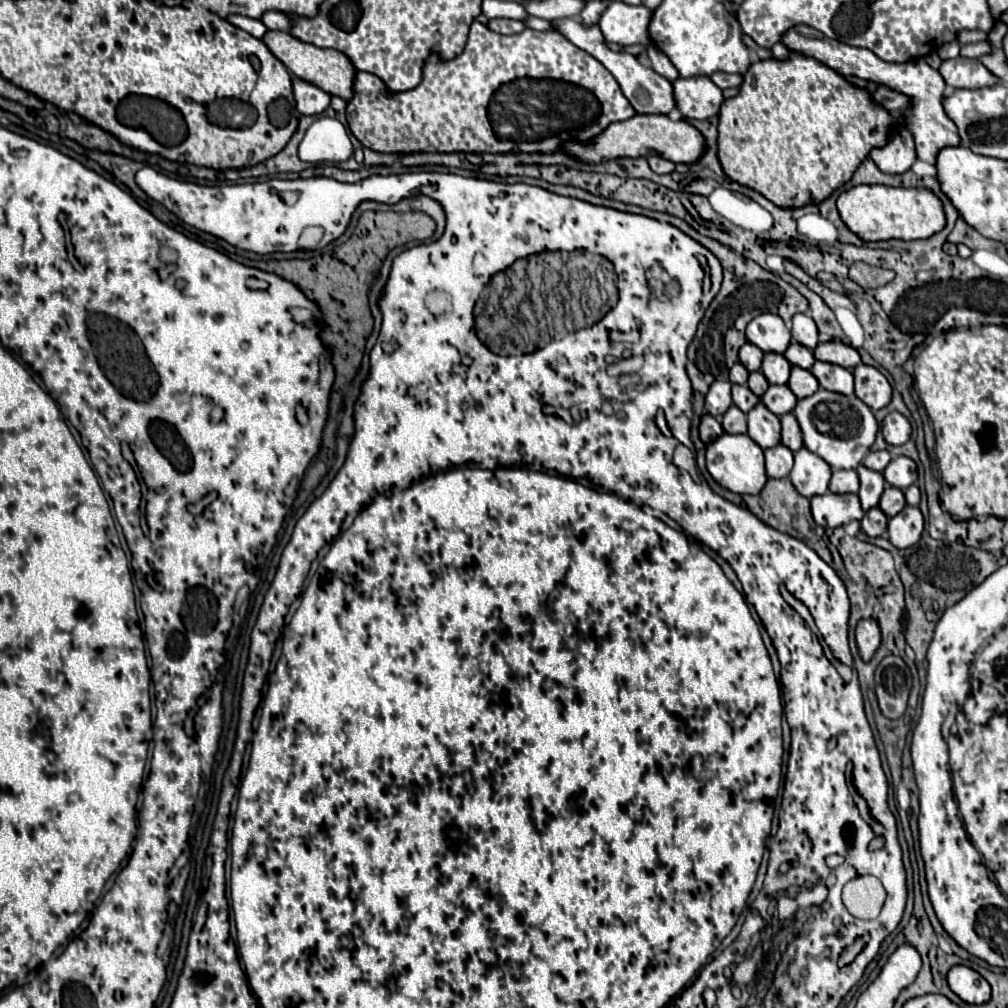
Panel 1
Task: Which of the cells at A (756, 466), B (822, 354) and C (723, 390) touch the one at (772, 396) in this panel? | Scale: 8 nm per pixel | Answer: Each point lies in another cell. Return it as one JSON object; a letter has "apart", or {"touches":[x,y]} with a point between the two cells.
{"A":"apart","B":"apart","C":"apart"}

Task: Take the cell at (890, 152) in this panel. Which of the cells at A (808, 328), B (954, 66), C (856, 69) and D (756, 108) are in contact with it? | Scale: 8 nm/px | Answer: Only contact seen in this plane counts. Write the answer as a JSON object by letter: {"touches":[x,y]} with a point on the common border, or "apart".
{"A":"apart","B":"apart","C":{"touches":[912,138]},"D":{"touches":[887,137]}}

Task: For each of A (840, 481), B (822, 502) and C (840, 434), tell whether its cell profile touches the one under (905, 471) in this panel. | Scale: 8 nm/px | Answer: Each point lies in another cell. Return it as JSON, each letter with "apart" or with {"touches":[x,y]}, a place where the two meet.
{"A":"apart","B":"apart","C":"apart"}

